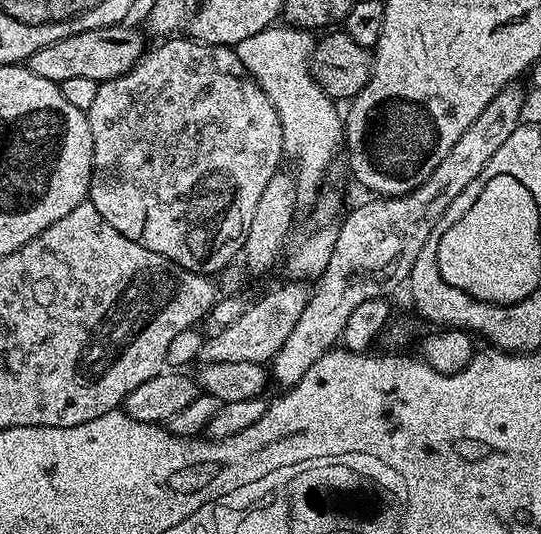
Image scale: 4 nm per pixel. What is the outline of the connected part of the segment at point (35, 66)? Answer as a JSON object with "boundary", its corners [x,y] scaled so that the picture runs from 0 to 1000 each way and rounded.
{"boundary":[[[235,43],[196,47],[172,58],[150,58],[150,66],[128,66],[128,73],[105,73],[105,81],[91,81],[83,88],[61,96],[61,103],[50,109],[46,120],[50,127],[61,133],[61,140],[76,140],[76,148],[91,148],[104,155],[120,148],[144,148],[148,140],[155,148],[172,148],[181,154],[216,148],[237,137],[268,97],[268,86],[264,86],[266,64],[262,60],[257,64],[253,56],[240,54],[238,49],[240,45]]]}

